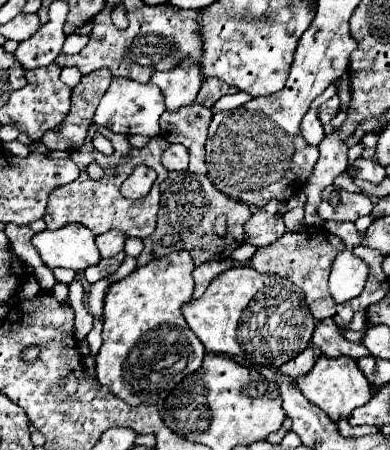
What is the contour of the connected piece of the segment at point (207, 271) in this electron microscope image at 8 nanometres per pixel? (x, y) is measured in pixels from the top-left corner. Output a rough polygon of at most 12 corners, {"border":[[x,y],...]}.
{"border":[[217,260],[193,270],[195,292],[199,298],[215,276],[233,266],[251,266],[237,260]]}

